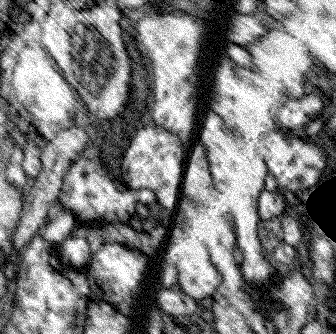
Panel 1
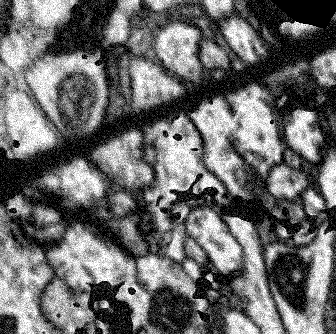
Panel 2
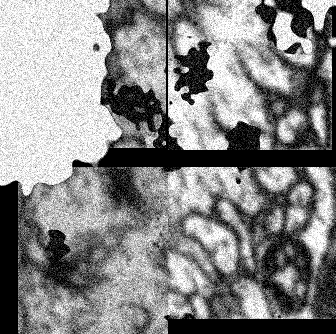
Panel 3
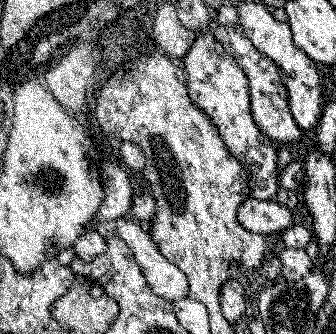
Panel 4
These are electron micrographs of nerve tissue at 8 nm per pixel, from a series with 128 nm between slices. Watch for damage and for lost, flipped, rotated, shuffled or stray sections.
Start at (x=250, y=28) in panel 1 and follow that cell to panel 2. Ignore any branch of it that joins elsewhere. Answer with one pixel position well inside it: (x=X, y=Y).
(x=245, y=41)

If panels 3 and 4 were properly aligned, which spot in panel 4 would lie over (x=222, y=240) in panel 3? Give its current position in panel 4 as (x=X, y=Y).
(x=225, y=283)

